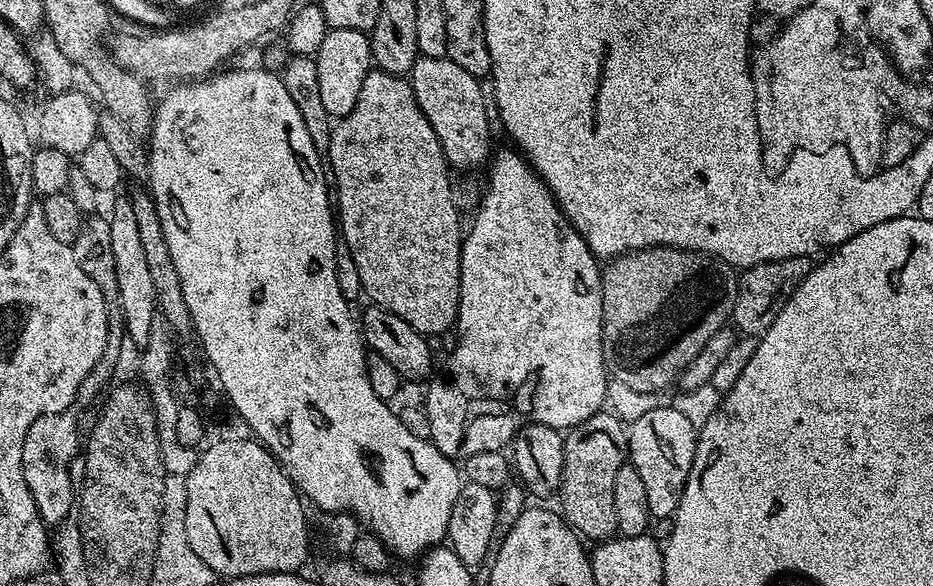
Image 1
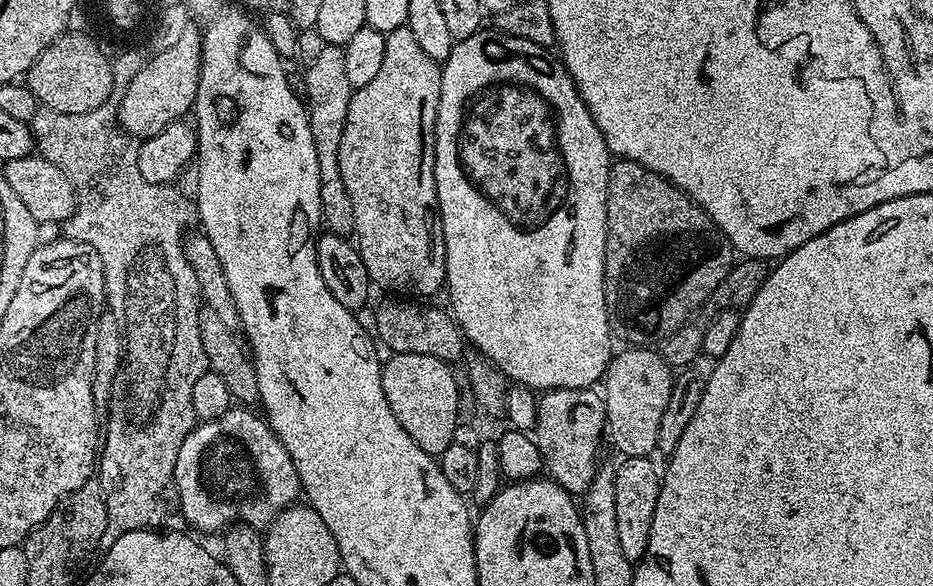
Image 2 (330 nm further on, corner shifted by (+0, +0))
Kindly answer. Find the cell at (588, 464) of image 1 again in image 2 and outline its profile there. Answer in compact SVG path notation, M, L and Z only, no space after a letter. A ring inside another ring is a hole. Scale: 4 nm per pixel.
M595 387L549 388L538 399L534 439L547 475L573 494L582 494L596 473L596 451L606 436L604 397Z

